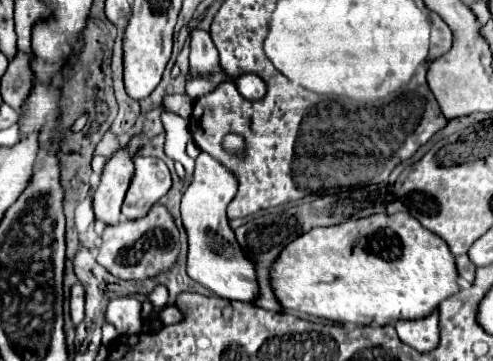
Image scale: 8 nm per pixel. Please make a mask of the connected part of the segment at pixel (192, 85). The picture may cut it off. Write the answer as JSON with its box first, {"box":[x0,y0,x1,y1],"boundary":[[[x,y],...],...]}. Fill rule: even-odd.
{"box":[186,27,228,97],"boundary":[[[194,27],[190,31],[190,71],[196,75],[190,83],[186,83],[186,93],[190,97],[202,97],[210,93],[220,81],[228,77],[218,67],[218,51],[210,39],[210,33]]]}

